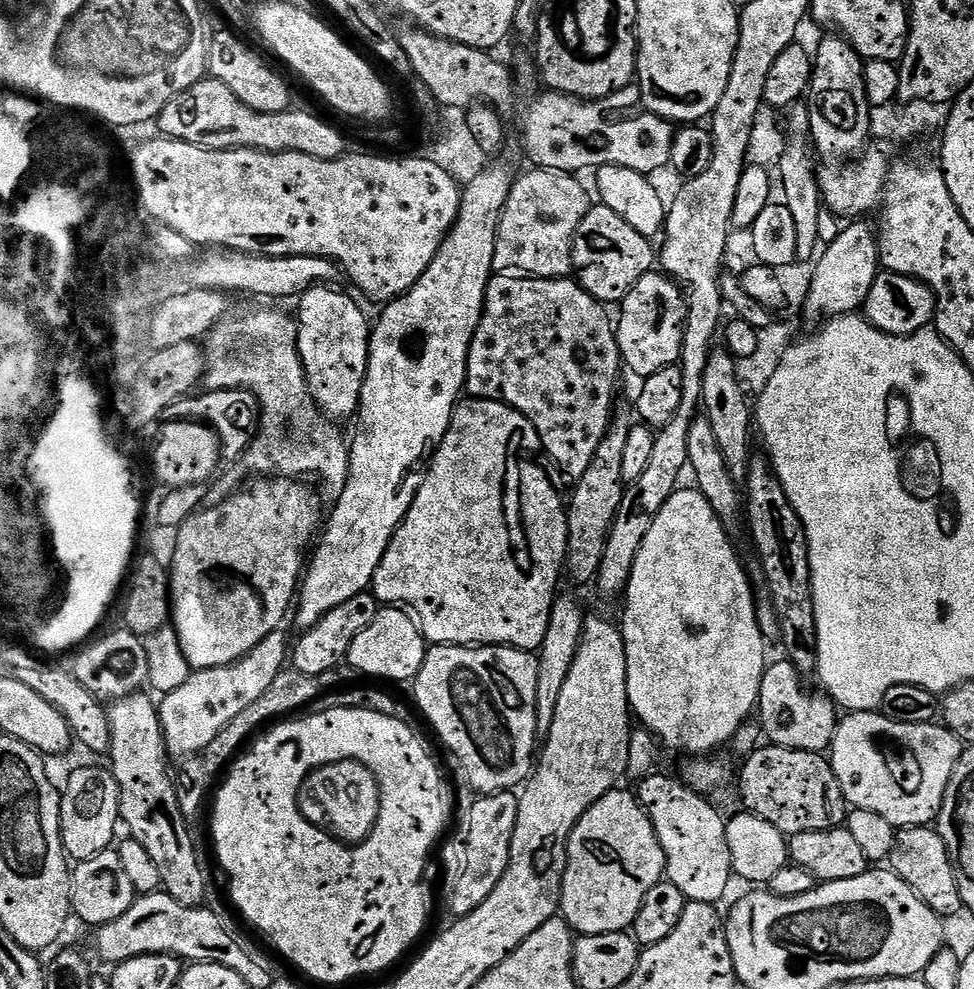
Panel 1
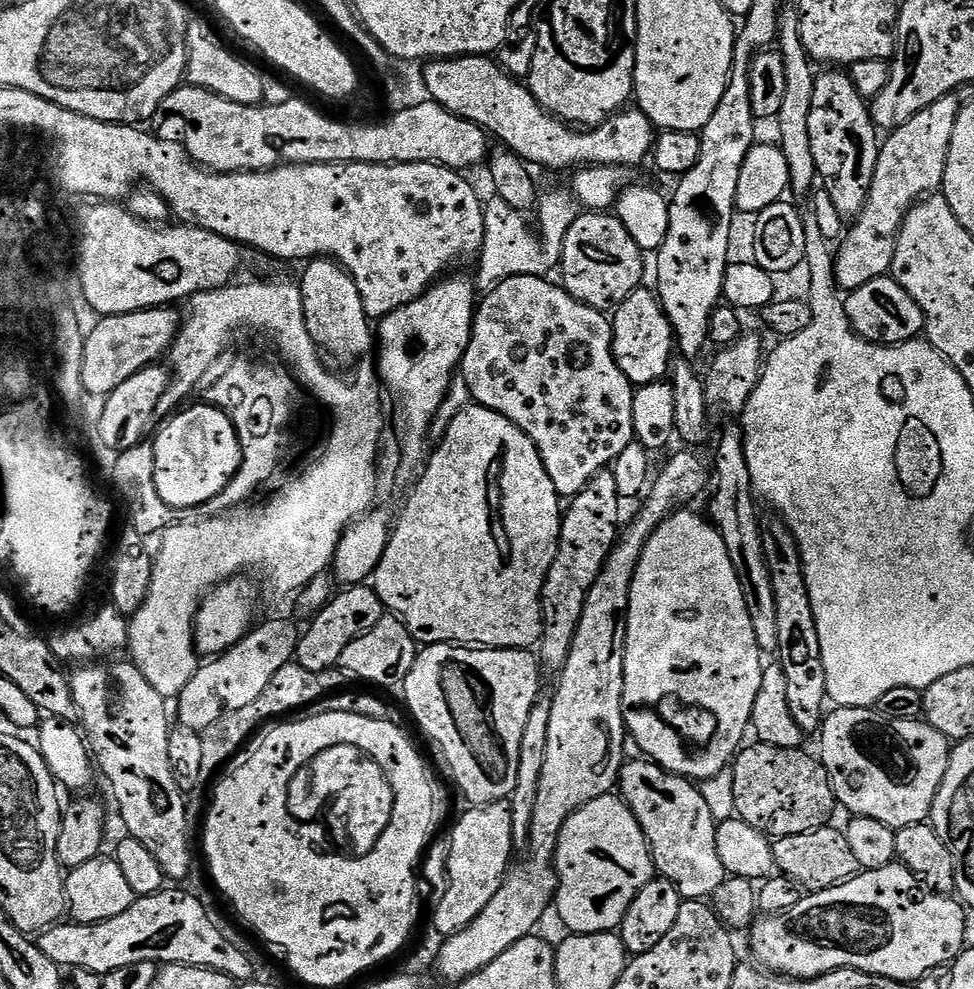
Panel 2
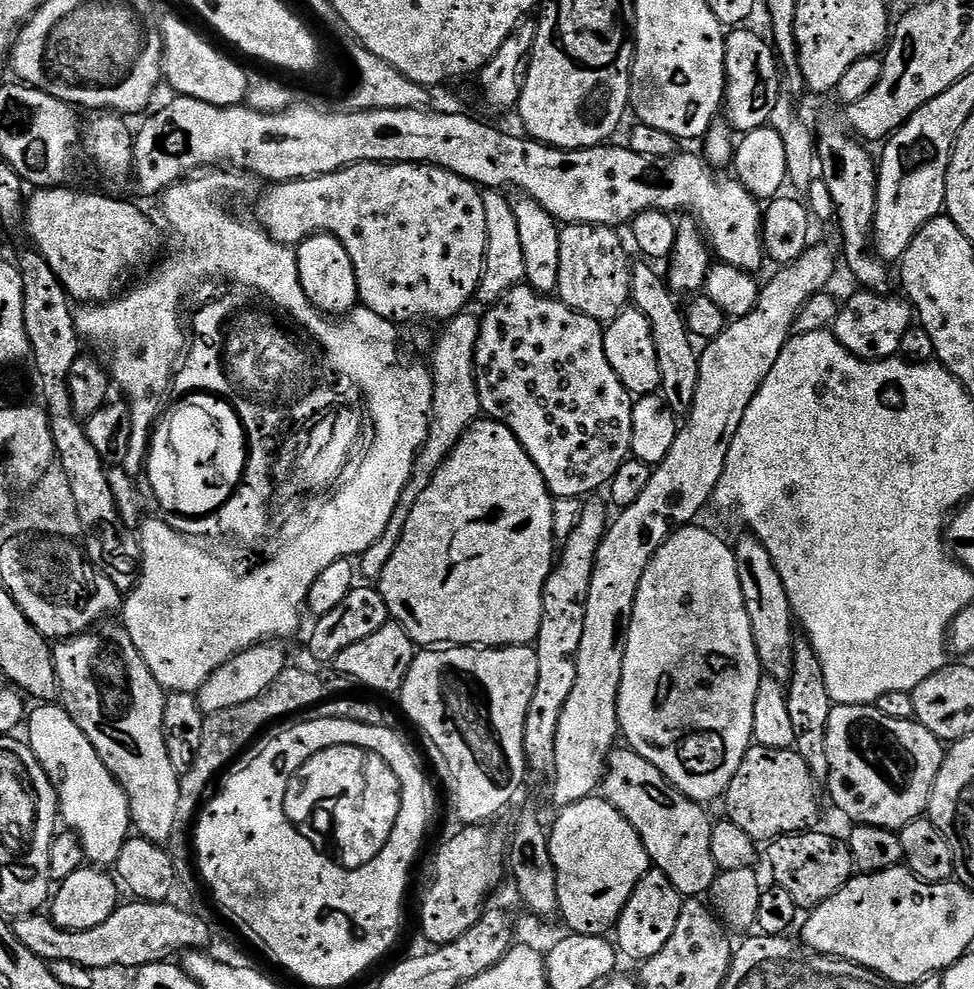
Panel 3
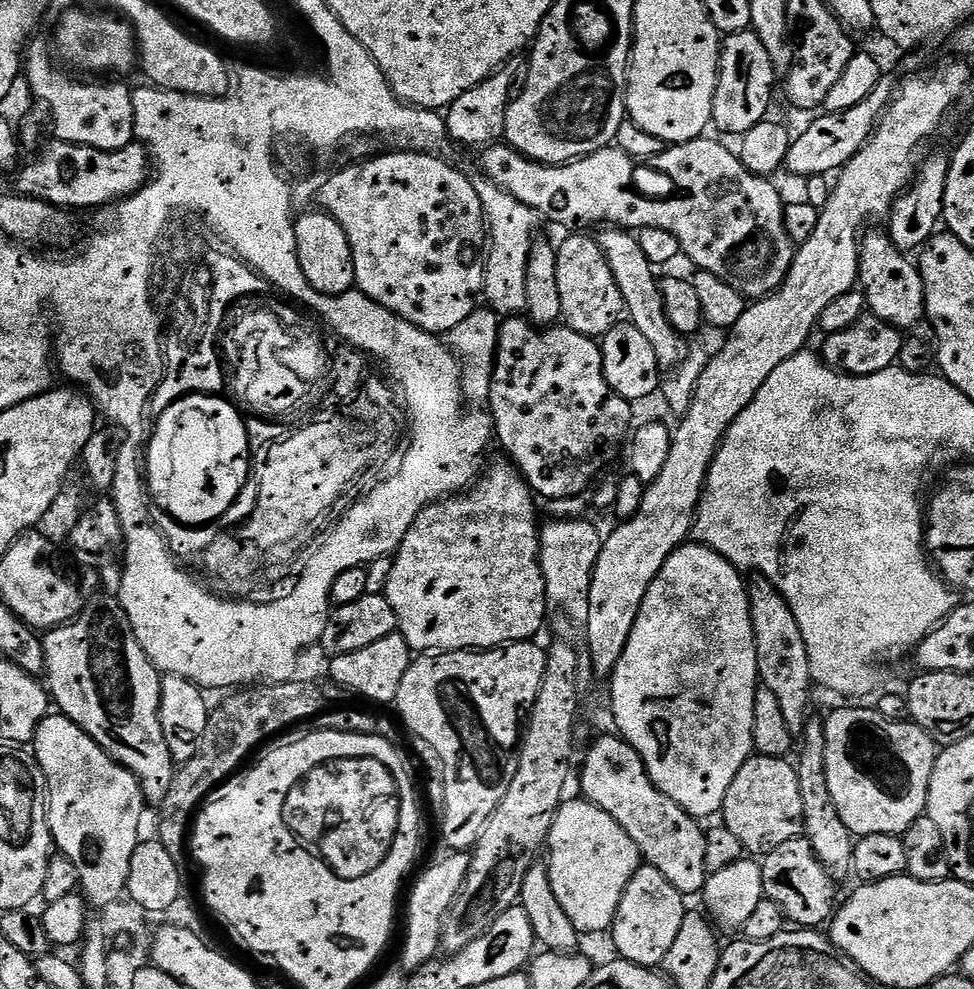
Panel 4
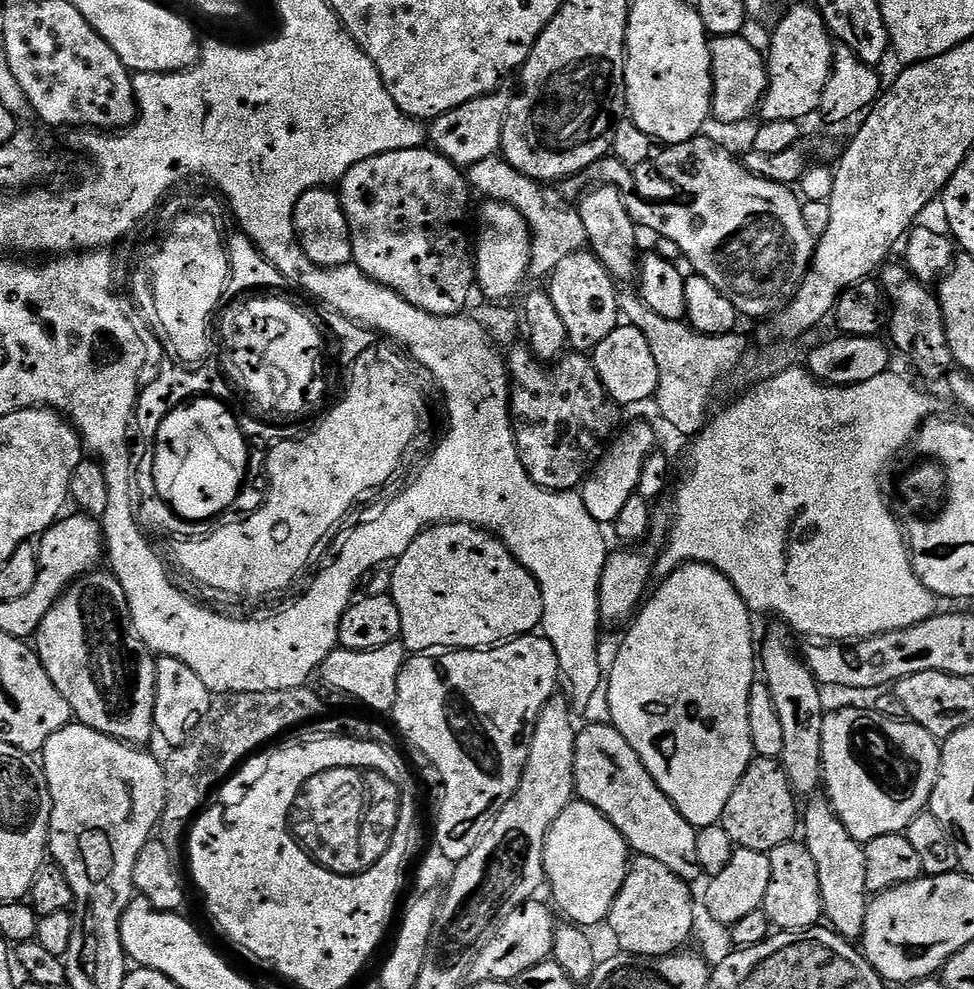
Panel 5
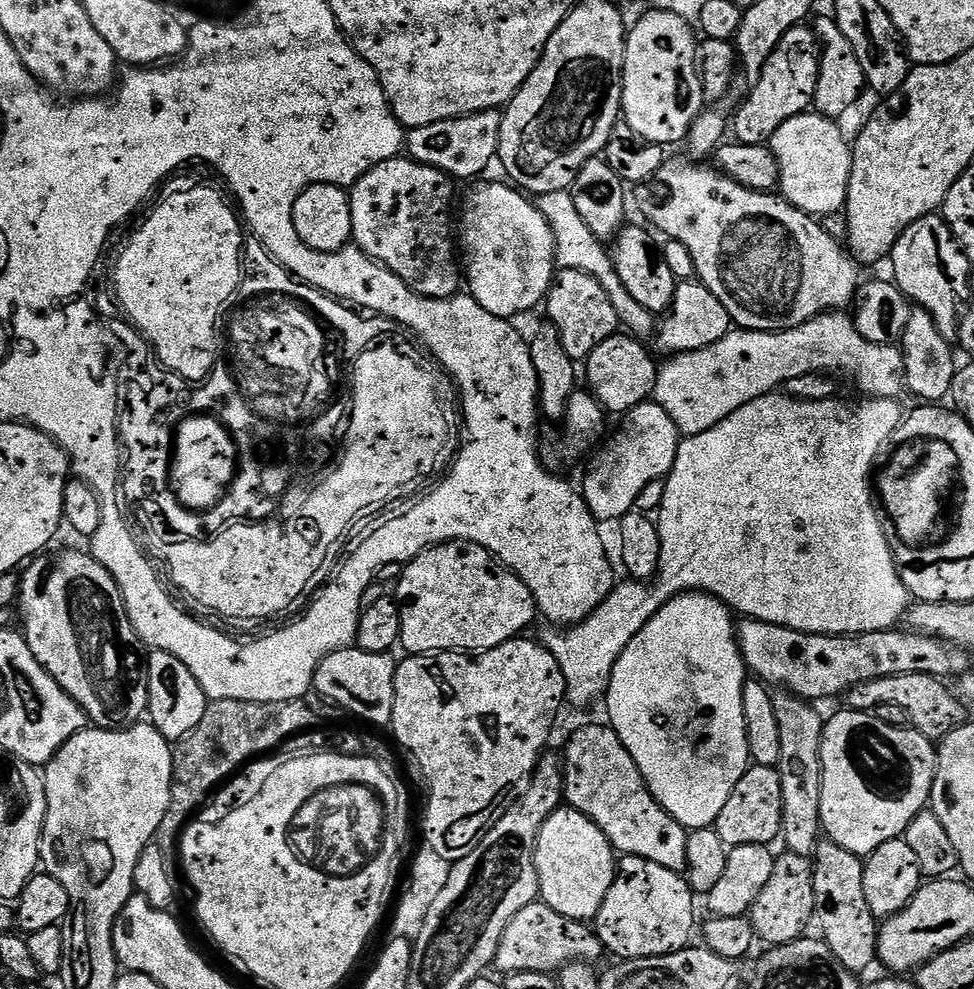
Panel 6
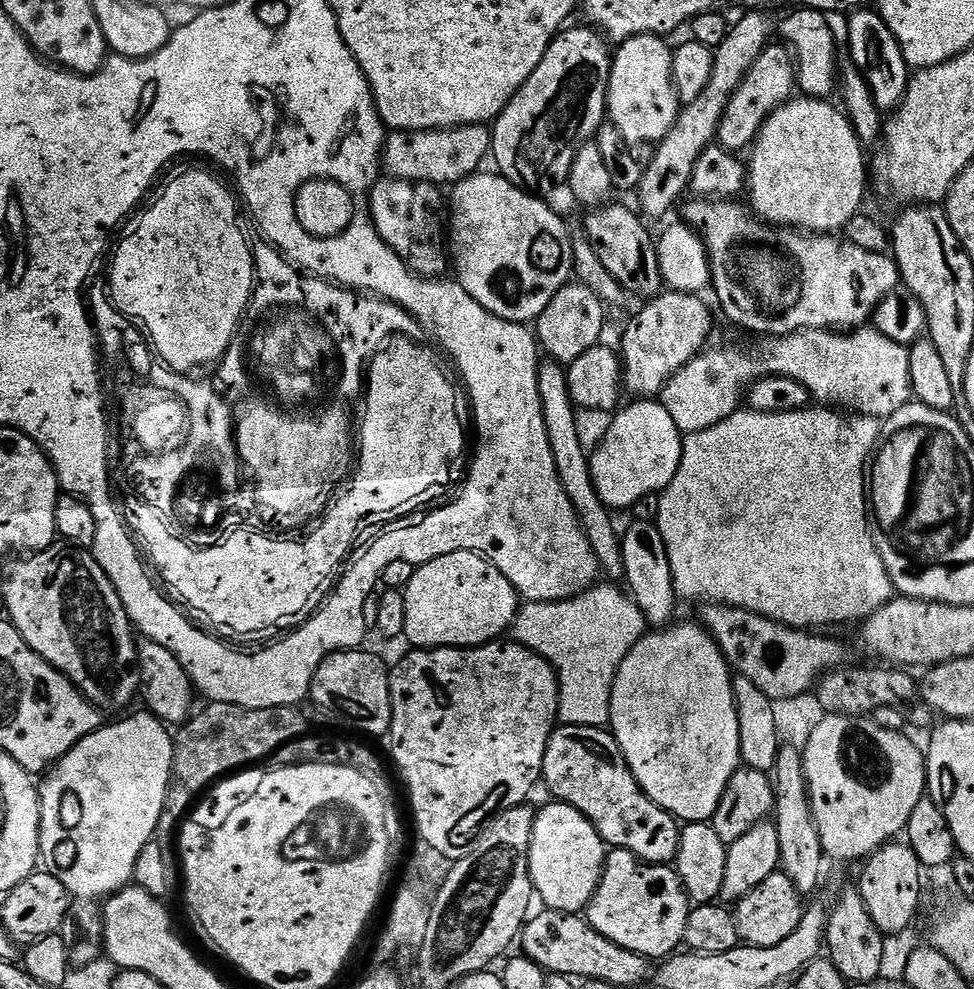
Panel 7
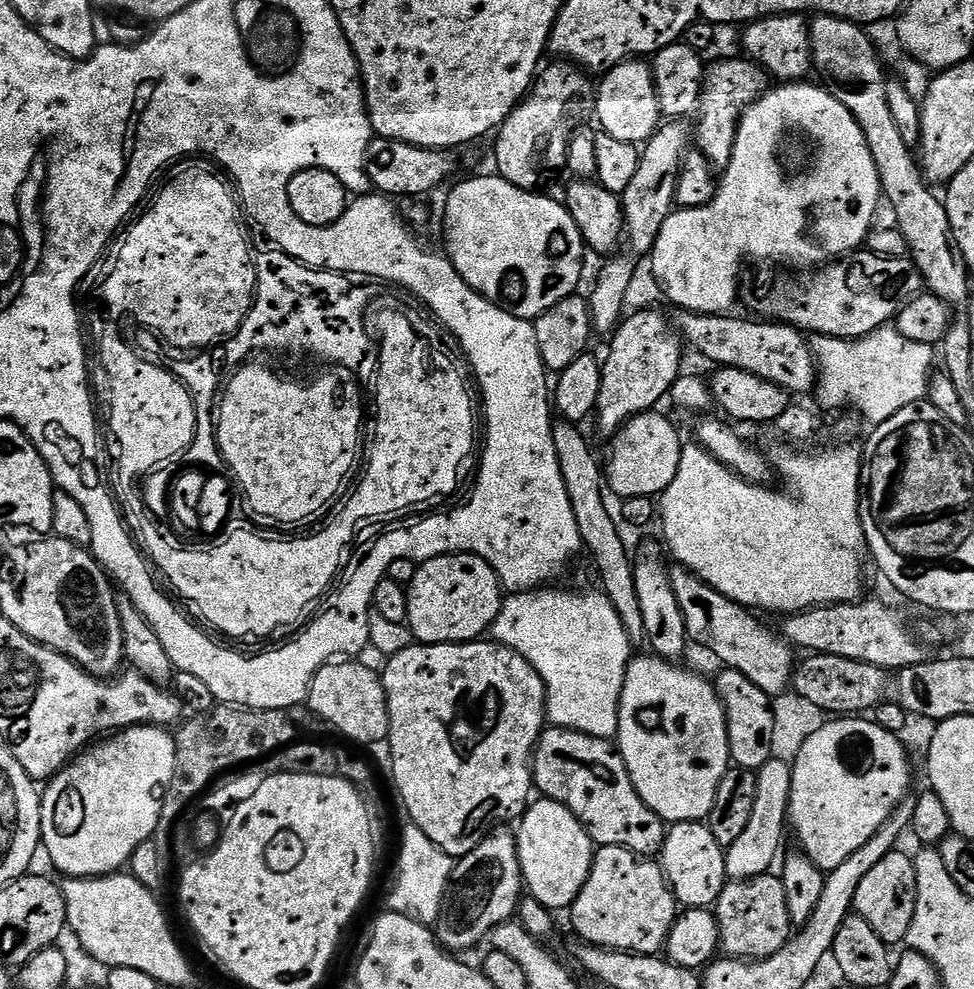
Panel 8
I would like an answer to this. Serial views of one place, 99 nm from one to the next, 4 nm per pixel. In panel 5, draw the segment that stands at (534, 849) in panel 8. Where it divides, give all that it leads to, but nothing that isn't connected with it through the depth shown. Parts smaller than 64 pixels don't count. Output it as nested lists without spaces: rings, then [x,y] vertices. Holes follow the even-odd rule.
[[[573,802],[558,814],[558,818],[548,831],[544,843],[544,874],[547,887],[552,887],[552,896],[556,899],[555,907],[565,912],[571,923],[592,930],[595,924],[603,925],[614,906],[614,898],[618,898],[618,890],[622,890],[622,882],[628,873],[630,849],[628,843],[618,834],[618,830],[594,806],[583,802]]]

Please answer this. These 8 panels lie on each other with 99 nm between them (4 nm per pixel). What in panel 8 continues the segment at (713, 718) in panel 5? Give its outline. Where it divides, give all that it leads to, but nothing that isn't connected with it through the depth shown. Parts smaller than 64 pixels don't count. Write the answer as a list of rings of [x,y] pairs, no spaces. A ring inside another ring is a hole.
[[[645,654],[645,656],[637,655],[635,659],[633,659],[632,663],[629,664],[628,669],[626,670],[626,678],[624,679],[624,689],[622,690],[622,694],[620,695],[620,709],[618,710],[618,730],[615,734],[615,739],[617,741],[620,740],[620,744],[618,743],[618,751],[620,757],[624,759],[624,764],[628,767],[628,773],[630,774],[630,778],[632,779],[633,786],[638,790],[638,794],[642,798],[642,802],[646,806],[650,806],[650,810],[654,810],[655,812],[663,818],[665,822],[704,822],[707,821],[708,815],[712,812],[712,807],[714,806],[714,798],[718,794],[718,786],[722,782],[722,778],[725,774],[727,774],[730,761],[732,759],[732,755],[730,754],[730,750],[728,749],[728,727],[726,726],[726,714],[724,713],[724,707],[722,706],[722,702],[720,701],[720,696],[717,694],[713,681],[711,679],[703,680],[700,676],[695,676],[692,672],[687,672],[686,669],[680,668],[684,666],[677,666],[675,663],[669,662],[667,660],[661,660],[659,656],[654,656],[651,654]]]

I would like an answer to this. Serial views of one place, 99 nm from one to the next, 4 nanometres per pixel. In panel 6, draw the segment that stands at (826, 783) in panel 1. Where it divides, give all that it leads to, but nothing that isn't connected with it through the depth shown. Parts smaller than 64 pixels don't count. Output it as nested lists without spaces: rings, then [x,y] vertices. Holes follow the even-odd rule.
[[[752,764],[738,778],[734,794],[730,794],[722,814],[718,814],[715,830],[718,838],[727,844],[729,849],[748,848],[752,844],[771,845],[772,839],[780,836],[782,826],[782,782],[776,768],[767,768],[761,764]]]

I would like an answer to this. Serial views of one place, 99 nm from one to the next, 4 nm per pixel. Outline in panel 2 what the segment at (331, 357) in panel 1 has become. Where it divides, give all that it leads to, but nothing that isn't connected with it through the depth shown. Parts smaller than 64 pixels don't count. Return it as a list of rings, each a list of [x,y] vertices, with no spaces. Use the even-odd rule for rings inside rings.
[[[331,258],[313,259],[305,268],[308,269],[299,286],[306,330],[310,330],[313,342],[336,360],[356,360],[371,348],[373,351],[374,328],[362,306],[362,294],[350,273]]]

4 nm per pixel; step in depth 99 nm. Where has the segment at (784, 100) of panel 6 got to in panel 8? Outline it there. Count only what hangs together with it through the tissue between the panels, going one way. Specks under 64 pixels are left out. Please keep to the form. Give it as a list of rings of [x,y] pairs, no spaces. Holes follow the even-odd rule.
[[[747,58],[720,60],[704,69],[704,86],[700,90],[698,115],[694,124],[694,144],[713,169],[727,168],[734,154],[740,117],[769,87],[770,77],[760,63]]]

